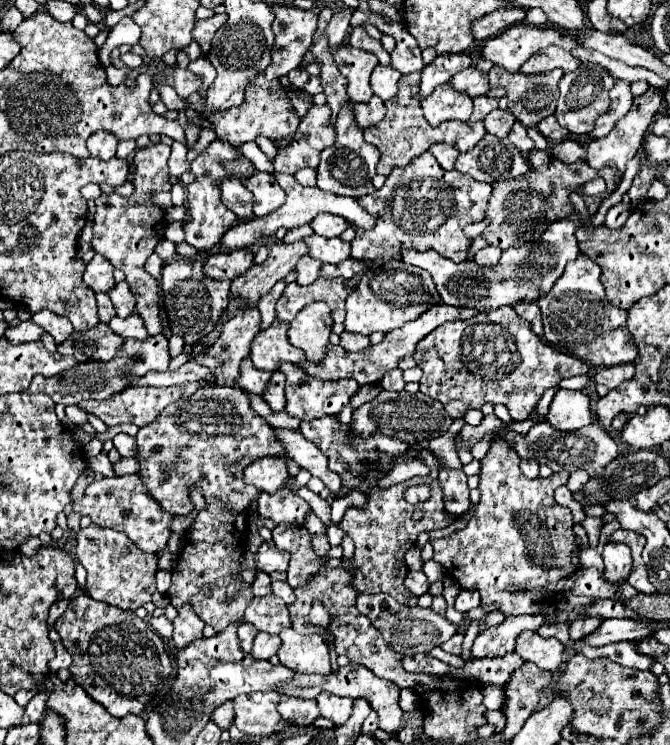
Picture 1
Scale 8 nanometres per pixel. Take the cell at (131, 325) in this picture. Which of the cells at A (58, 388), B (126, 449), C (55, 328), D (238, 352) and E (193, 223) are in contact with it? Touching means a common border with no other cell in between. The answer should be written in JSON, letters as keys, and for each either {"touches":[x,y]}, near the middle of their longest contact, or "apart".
{"A":{"touches":[137,338]},"B":"apart","C":"apart","D":"apart","E":"apart"}

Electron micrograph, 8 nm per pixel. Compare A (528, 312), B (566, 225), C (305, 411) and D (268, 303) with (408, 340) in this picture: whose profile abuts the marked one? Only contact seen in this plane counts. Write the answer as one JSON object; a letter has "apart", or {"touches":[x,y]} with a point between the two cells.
{"A":"apart","B":{"touches":[460,306]},"C":{"touches":[327,380]},"D":"apart"}

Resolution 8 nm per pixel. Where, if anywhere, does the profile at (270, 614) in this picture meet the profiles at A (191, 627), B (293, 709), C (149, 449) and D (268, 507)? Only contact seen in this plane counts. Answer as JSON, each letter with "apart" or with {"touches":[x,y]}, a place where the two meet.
{"A":"apart","B":"apart","C":{"touches":[246,607]},"D":"apart"}

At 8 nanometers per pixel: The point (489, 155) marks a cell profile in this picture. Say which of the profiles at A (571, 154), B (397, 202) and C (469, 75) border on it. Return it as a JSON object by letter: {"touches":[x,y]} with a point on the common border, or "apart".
{"A":"apart","B":{"touches":[471,176]},"C":"apart"}

